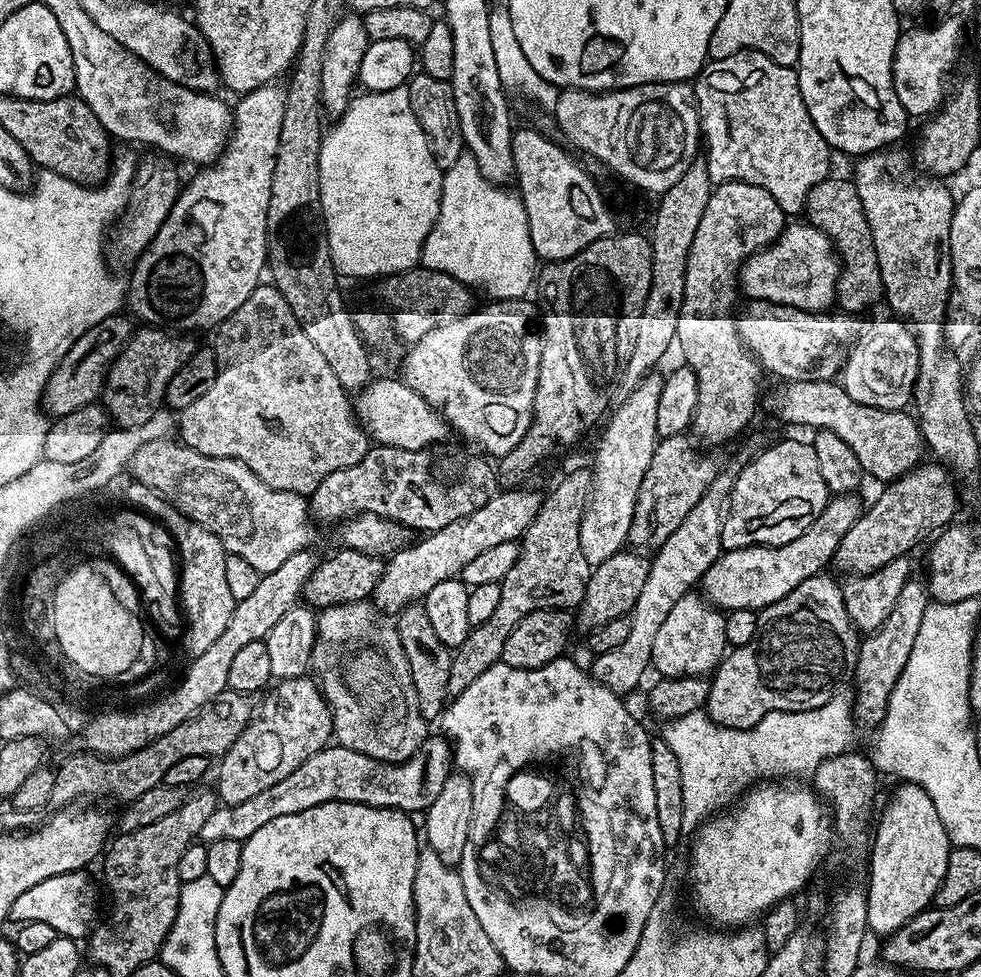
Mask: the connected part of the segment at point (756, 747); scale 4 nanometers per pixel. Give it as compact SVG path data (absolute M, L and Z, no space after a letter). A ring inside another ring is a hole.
M844 694L832 696L830 702L814 710L766 714L766 718L752 728L724 728L715 724L704 710L667 721L663 725L662 739L666 746L670 746L670 750L674 750L682 770L682 822L685 829L699 829L706 820L735 805L749 789L761 782L772 782L777 778L811 777L823 760L843 756L851 749L848 747L852 744L852 724L854 704Z

